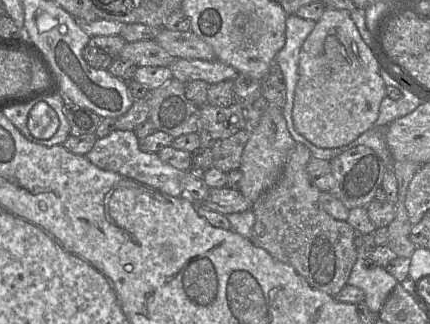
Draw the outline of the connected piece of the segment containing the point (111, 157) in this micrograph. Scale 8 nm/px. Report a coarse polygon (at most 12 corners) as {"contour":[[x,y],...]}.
{"contour":[[133,130],[98,138],[85,156],[170,196],[183,171],[141,151]]}

